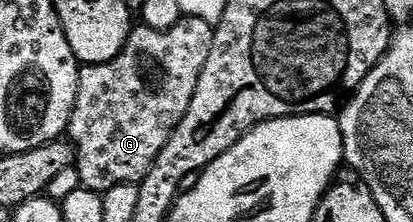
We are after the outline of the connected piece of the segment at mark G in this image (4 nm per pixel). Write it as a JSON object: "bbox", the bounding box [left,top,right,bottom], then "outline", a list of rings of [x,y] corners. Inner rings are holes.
{"bbox":[68,17,214,193],"outline":[[[184,17],[175,27],[167,31],[157,31],[145,25],[138,25],[131,30],[124,49],[112,61],[86,65],[79,70],[78,92],[76,93],[76,101],[74,102],[74,112],[70,115],[68,139],[74,148],[76,166],[80,173],[82,187],[85,188],[85,190],[105,193],[105,191],[112,189],[116,185],[124,185],[125,183],[137,185],[141,183],[144,176],[152,169],[152,165],[156,161],[156,157],[164,149],[164,145],[168,145],[172,133],[178,128],[182,118],[188,113],[188,105],[192,105],[192,97],[196,93],[196,85],[200,81],[200,73],[204,73],[204,65],[208,61],[208,53],[212,49],[213,40],[214,27],[211,23],[203,19]]]}

